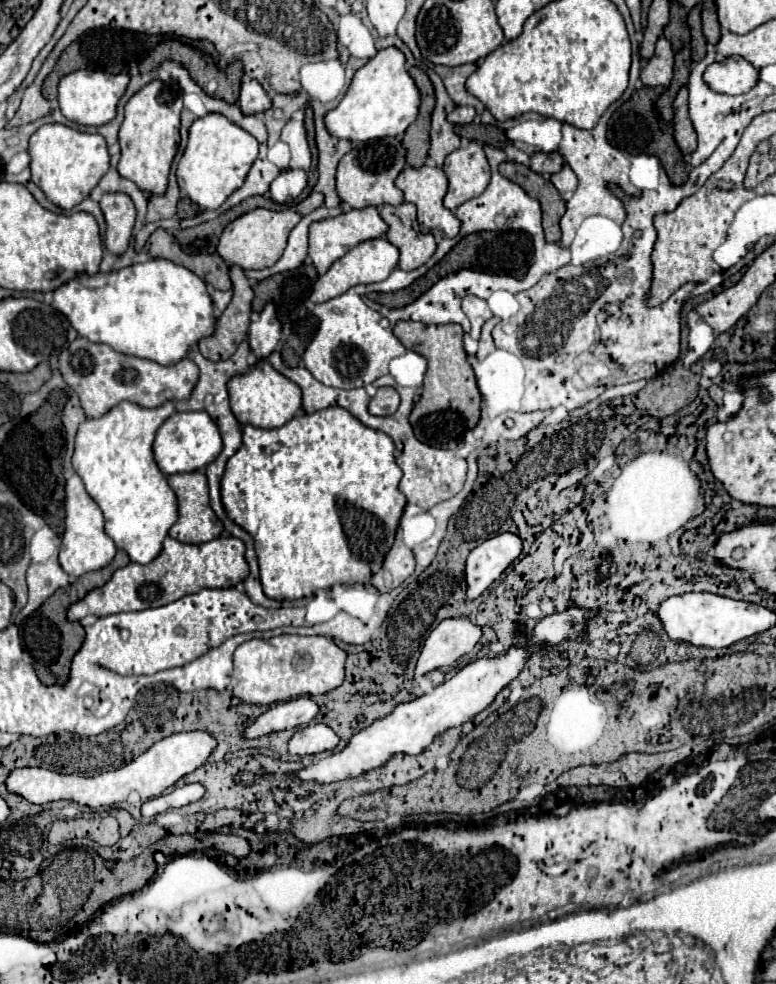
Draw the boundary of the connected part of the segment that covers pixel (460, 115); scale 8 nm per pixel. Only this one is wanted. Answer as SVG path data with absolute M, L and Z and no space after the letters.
M456 107L450 115L448 115L448 121L450 123L472 123L476 111L474 107Z

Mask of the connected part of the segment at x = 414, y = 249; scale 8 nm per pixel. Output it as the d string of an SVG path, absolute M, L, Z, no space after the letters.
M412 203L402 205L382 205L380 217L388 223L388 241L400 249L398 267L404 271L414 271L424 265L436 251L436 241L432 235L422 235L416 221L416 207Z

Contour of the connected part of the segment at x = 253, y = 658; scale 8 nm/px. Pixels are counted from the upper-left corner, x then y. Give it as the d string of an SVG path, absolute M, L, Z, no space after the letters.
M278 635L272 639L252 639L242 643L234 651L232 661L232 677L236 679L232 693L242 703L270 705L276 701L288 701L302 695L322 695L340 687L344 681L346 653L326 637Z

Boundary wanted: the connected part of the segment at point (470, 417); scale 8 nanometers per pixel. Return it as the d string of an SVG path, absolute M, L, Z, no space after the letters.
M400 321L394 325L394 335L410 351L428 359L428 371L422 385L422 397L412 409L410 423L416 437L438 449L454 449L466 431L474 429L480 419L480 391L472 365L462 345L464 331L460 325L426 325L416 321Z

